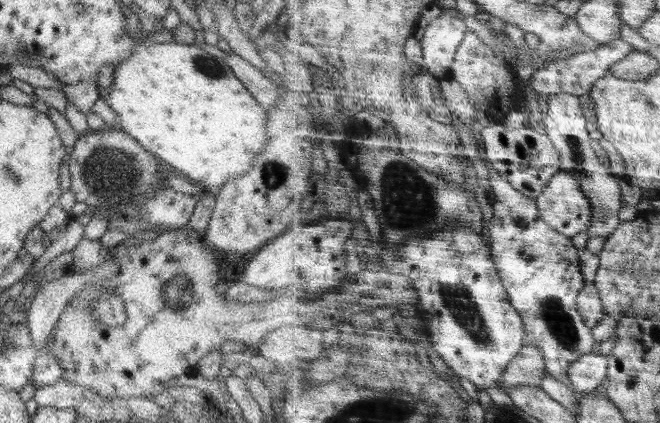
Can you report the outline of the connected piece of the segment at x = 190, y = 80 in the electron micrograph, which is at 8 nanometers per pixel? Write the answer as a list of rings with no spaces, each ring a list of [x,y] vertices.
[[[140,42],[132,56],[114,68],[114,83],[106,103],[118,115],[116,126],[134,138],[159,162],[174,167],[206,192],[217,192],[226,180],[252,170],[256,156],[266,148],[268,110],[264,109],[236,77],[225,58],[216,58],[200,46],[182,43]]]

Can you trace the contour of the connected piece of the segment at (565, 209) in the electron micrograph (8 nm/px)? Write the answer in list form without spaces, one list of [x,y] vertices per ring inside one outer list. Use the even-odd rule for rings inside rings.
[[[558,174],[536,199],[541,218],[566,236],[578,236],[591,228],[594,220],[592,200],[583,191],[583,181],[568,174]]]

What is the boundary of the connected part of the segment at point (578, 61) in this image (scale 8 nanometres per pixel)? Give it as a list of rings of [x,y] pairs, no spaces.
[[[616,39],[607,45],[603,45],[594,51],[576,54],[569,58],[552,60],[552,63],[543,69],[537,69],[532,79],[528,82],[521,80],[521,87],[525,90],[528,87],[534,89],[538,94],[542,93],[548,97],[559,93],[571,93],[577,96],[591,95],[591,90],[600,78],[605,78],[610,68],[626,56],[636,51],[636,48],[626,40]]]

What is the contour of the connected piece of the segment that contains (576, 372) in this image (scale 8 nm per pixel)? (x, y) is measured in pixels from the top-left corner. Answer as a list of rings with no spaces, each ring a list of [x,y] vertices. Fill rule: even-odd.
[[[600,351],[582,357],[570,368],[568,377],[583,395],[594,392],[609,378],[609,359]]]

